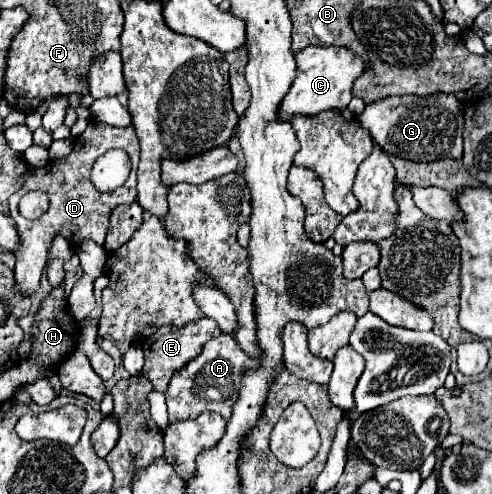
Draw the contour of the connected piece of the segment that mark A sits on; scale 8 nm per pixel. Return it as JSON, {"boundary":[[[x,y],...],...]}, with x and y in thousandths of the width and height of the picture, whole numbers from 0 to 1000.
{"boundary":[[[443,678],[415,694],[415,706],[402,723],[382,731],[366,751],[358,751],[346,767],[337,791],[337,820],[341,820],[341,848],[346,856],[362,848],[398,848],[415,832],[443,832],[451,844],[467,848],[472,820],[484,808],[492,763],[504,747],[524,747],[528,731],[508,727],[488,702],[484,690],[467,678]]]}

